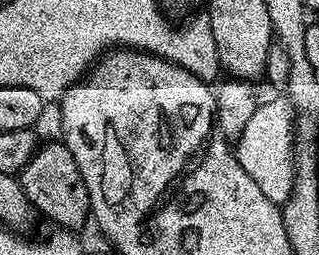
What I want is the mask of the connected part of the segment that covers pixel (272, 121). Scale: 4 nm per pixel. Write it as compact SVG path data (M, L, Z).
M283 95L276 101L260 104L258 111L249 119L245 131L239 136L237 148L234 150L234 157L245 167L245 175L261 187L265 199L273 204L282 207L291 198L291 188L295 178L295 143L297 134L295 122L297 114L288 98Z

